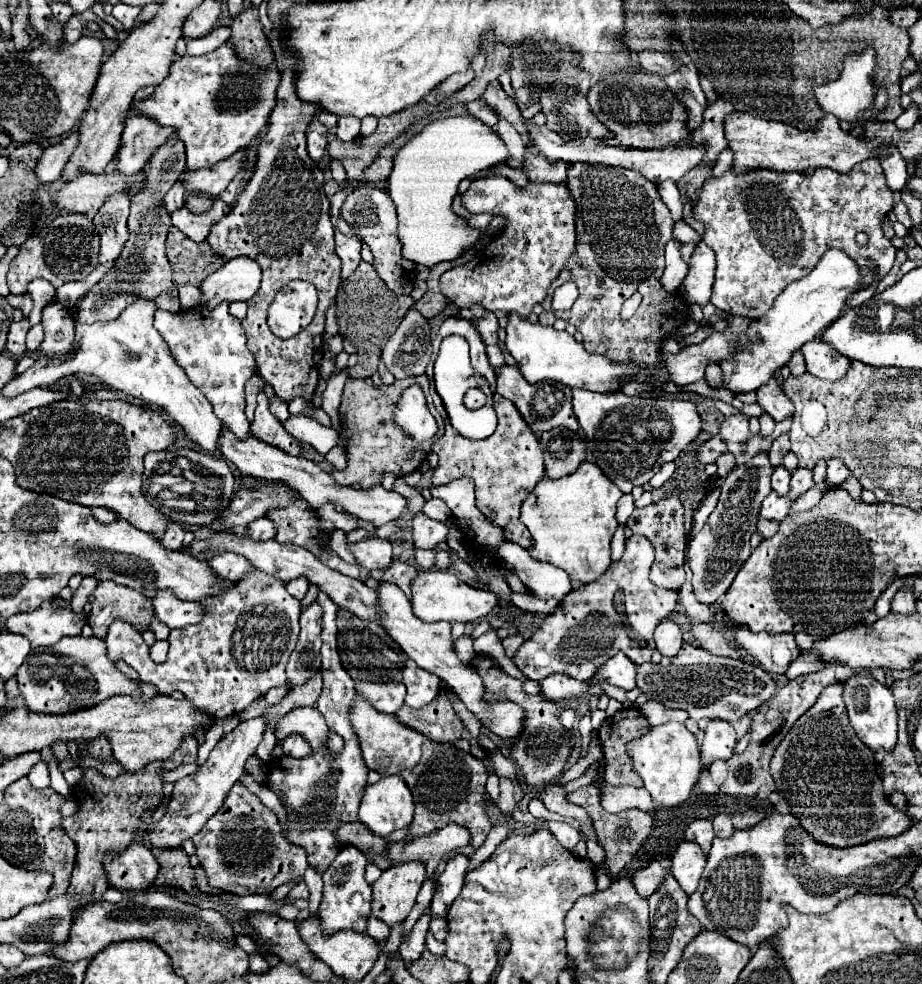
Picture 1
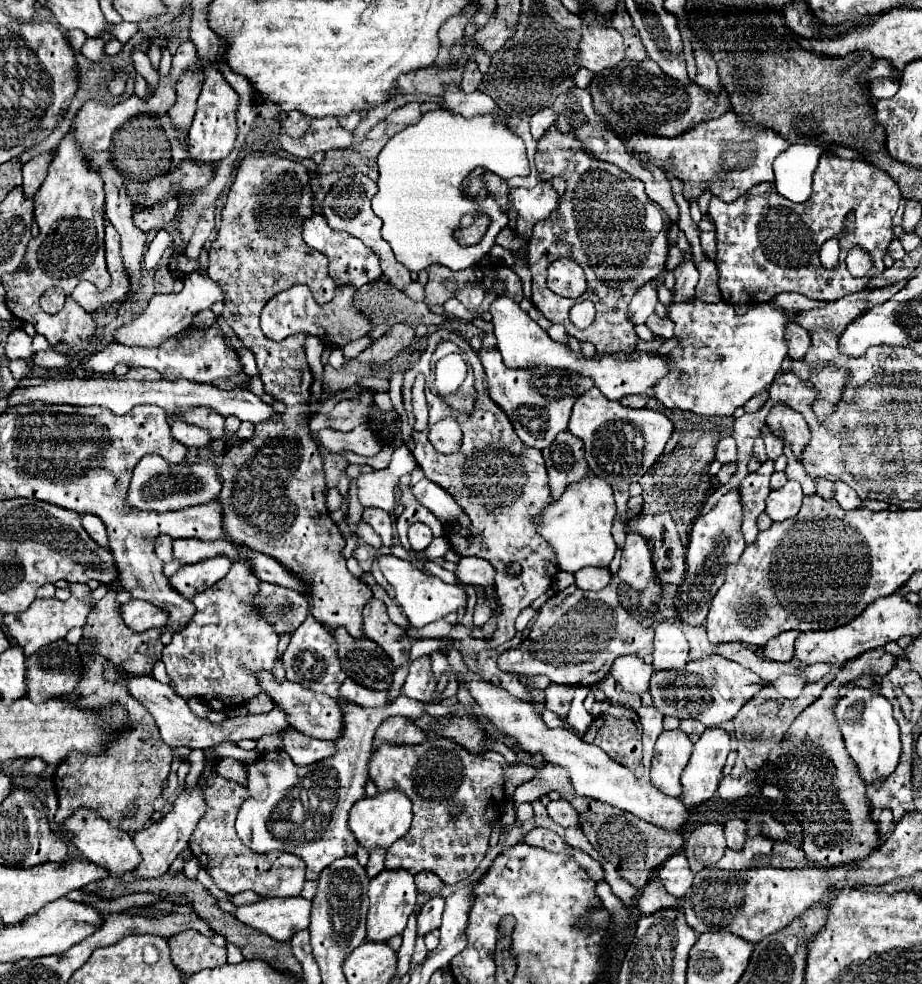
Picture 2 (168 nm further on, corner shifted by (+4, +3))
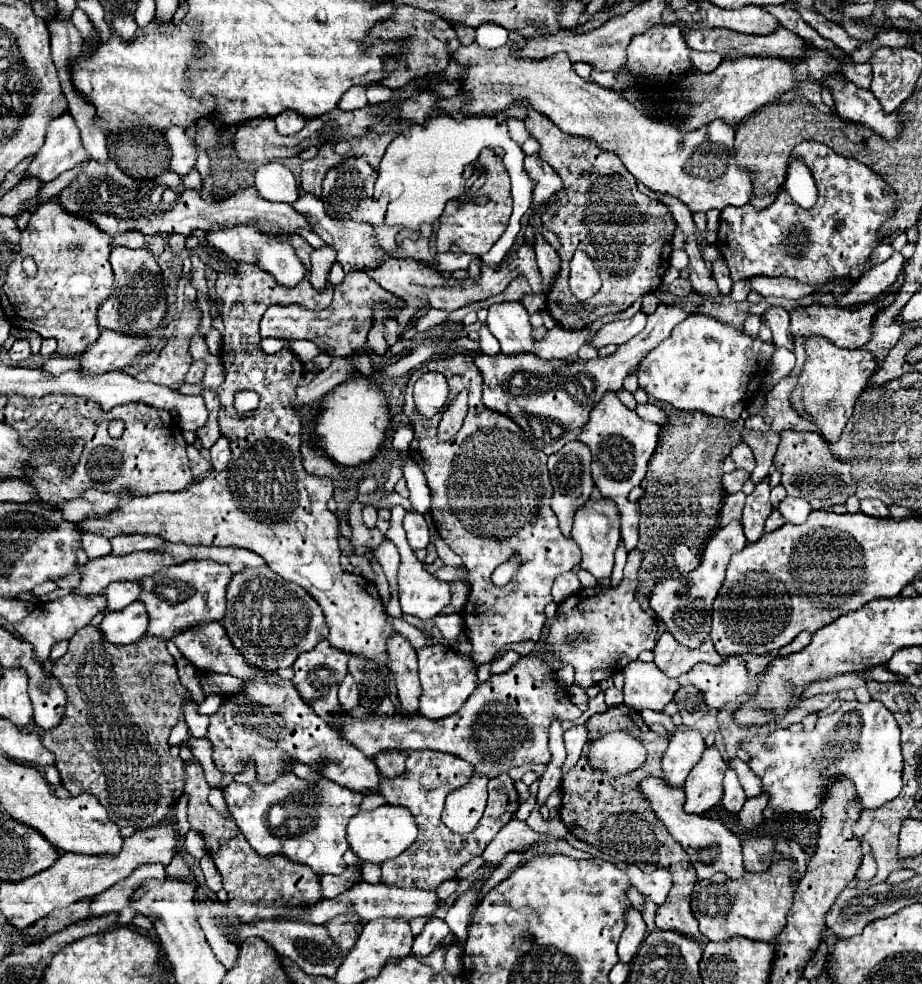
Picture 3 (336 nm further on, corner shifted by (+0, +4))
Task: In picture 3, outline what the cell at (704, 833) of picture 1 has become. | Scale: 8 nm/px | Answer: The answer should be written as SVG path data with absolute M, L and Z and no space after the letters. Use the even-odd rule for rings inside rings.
M647 778L647 780L641 782L641 790L643 790L645 798L651 802L653 812L659 816L659 820L669 830L669 834L689 854L691 864L695 866L697 876L701 880L711 878L717 872L727 874L727 878L731 878L731 880L737 880L737 878L743 876L745 866L743 866L743 854L741 854L741 838L737 834L733 834L731 830L727 830L721 822L709 820L705 816L697 816L697 814L687 814L683 810L685 792L681 788L677 790L677 788L665 786L659 778Z

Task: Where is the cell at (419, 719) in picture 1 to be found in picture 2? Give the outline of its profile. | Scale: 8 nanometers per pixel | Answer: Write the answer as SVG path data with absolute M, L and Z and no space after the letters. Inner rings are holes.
M395 715L395 717L387 717L377 733L375 733L375 741L373 745L381 745L381 743L397 743L397 745L417 745L417 743L423 743L427 741L427 735L421 727L415 725L415 721L411 721L411 717L401 717L401 715Z

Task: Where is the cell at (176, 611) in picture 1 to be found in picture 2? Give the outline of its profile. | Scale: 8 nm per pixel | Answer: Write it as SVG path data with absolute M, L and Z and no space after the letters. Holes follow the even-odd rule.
M131 599L129 603L121 605L121 615L123 621L135 631L145 631L151 627L165 629L169 621L169 613L165 609L157 609L157 605L139 599Z

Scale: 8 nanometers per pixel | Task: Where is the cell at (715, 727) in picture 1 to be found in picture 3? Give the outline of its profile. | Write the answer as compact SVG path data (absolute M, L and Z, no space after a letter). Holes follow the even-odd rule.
M715 746L705 748L703 758L687 776L685 790L685 812L687 814L705 814L723 798L723 774L727 762L721 758Z

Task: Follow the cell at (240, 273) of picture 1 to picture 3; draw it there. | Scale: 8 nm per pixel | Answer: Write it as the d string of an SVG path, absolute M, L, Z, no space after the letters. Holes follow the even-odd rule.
M101 330L99 340L79 356L79 372L97 376L129 366L149 346L147 336L125 336L111 330Z

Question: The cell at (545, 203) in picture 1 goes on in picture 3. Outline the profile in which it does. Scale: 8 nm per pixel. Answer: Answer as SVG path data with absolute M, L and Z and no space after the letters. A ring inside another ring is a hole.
M539 154L527 156L527 172L535 182L532 197L536 207L548 202L553 192L559 192L563 188L563 182L557 172L545 160L541 160Z

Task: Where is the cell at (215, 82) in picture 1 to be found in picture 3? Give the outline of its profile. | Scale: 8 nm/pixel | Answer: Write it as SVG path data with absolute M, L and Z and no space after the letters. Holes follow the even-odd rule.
M71 114L57 116L45 136L43 148L33 156L23 178L37 178L41 182L55 180L61 172L87 162L89 156L81 144L79 130Z

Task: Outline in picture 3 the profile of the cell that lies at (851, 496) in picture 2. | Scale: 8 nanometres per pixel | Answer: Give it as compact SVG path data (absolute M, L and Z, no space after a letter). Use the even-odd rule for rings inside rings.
M873 498L861 500L861 508L863 508L863 514L873 516L873 518L887 518L889 516L889 508L881 500L873 500Z

